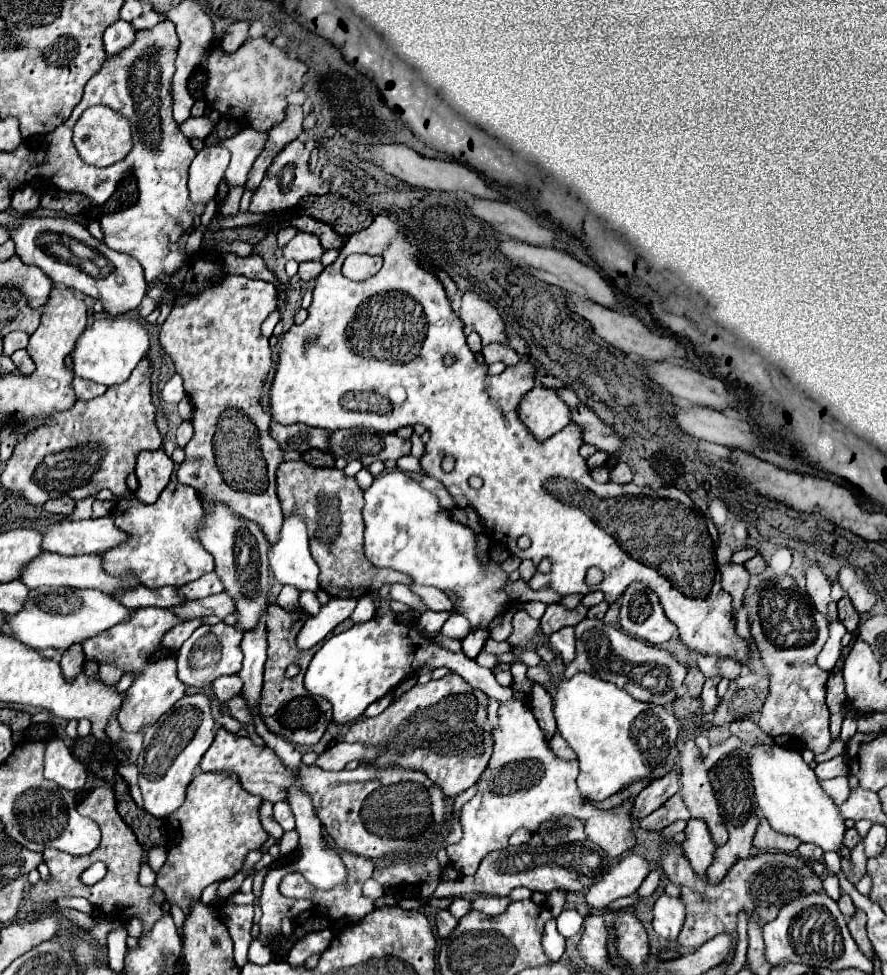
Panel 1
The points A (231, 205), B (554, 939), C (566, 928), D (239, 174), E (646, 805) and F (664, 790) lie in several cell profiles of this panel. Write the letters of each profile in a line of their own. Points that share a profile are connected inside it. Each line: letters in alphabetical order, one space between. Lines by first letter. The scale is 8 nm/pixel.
A
B
C
D
E F

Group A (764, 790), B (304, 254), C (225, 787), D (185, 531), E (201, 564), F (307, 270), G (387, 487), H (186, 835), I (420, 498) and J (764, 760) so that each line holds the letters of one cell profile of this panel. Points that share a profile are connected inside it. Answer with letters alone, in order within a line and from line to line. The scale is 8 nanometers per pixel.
A J
B
C H
D E
F
G I

